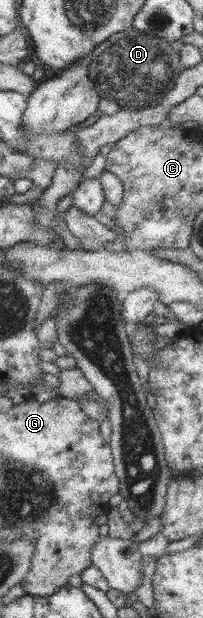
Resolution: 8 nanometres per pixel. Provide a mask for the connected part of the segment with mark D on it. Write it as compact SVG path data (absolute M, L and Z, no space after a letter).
M131 29L107 37L106 40L100 42L91 50L87 77L93 81L95 91L98 92L97 95L99 95L99 98L116 102L120 109L136 111L155 106L173 86L173 81L177 73L183 69L184 66L177 56L177 52L169 46L169 42L165 42L161 38L151 37L146 33L134 32Z

